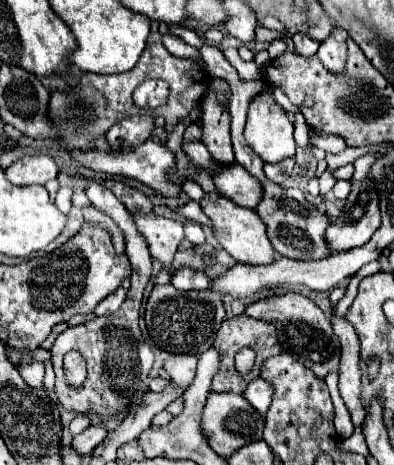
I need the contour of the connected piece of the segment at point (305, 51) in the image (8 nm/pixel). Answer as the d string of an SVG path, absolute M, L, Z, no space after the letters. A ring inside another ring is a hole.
M296 33L296 35L292 37L292 41L294 41L294 45L296 45L296 53L298 53L298 55L304 55L304 57L314 55L314 53L318 51L318 47L320 47L320 43L318 43L316 39L312 39L312 37L308 37L308 35L302 35L302 33Z

